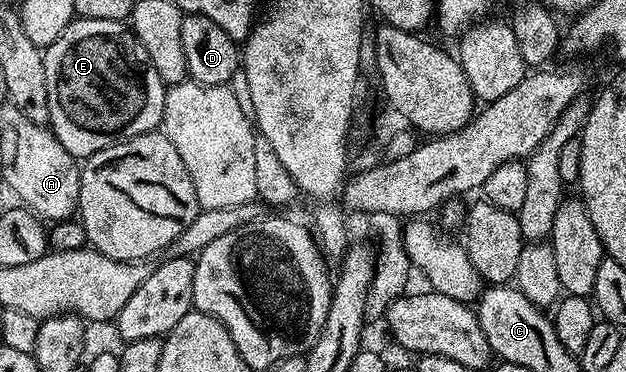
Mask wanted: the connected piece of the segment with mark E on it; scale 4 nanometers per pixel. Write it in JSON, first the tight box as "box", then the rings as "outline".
{"box":[43,18,167,161],"outline":[[[75,18],[43,51],[45,85],[49,89],[49,130],[76,160],[86,161],[93,153],[154,132],[162,124],[167,87],[157,77],[149,53],[137,41],[126,22]]]}

